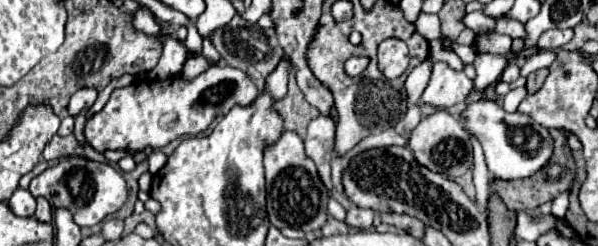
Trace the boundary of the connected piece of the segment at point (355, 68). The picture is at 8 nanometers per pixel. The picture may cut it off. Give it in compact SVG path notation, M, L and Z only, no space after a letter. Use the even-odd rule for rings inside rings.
M351 57L351 59L345 63L345 71L347 71L349 75L357 75L357 73L361 73L361 69L365 69L367 63L369 63L369 59L365 59L365 57Z

